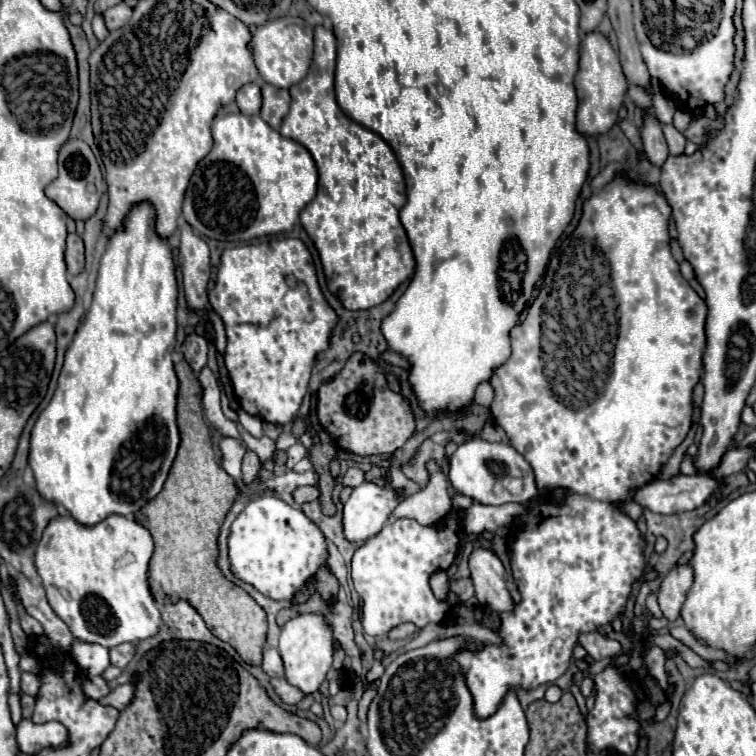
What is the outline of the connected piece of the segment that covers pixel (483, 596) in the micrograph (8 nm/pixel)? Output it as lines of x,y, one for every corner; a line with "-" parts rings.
476,548
470,556
470,572
480,604
494,612
512,612
514,600
504,582
504,566
498,556
486,548

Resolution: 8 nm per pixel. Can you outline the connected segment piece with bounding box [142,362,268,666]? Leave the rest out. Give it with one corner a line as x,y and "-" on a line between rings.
178,362
174,368
180,380
178,428
182,440
164,490
142,510
146,528
156,544
154,558
150,560
148,584
150,590
154,590
154,600
158,604
170,604
178,598
188,600
200,612
214,636
230,642
246,664
260,666
268,632
266,612
248,592
226,580
216,562
220,526
240,490
236,490
232,476
216,462
210,426
202,412
202,386
196,374
188,362

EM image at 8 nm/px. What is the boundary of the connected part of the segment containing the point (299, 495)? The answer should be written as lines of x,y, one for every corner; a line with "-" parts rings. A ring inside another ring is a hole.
302,486
302,488
296,488
292,496
294,496
296,504
312,502
312,500
316,500
316,498
318,498
318,488
314,488
314,486

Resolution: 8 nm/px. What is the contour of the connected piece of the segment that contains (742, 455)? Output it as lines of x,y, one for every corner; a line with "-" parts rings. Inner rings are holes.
742,446
742,448
736,448
736,450
728,450
722,456
720,464
714,470
710,470
710,474
716,476
716,478
726,478
730,474
742,472
746,468
746,464
748,464
748,458
752,458
752,456
754,456
754,450
750,450
748,446

